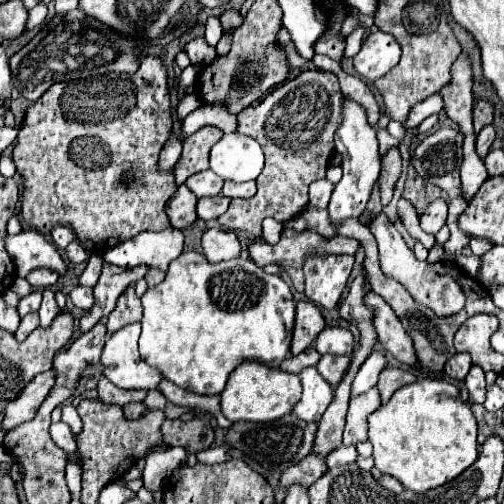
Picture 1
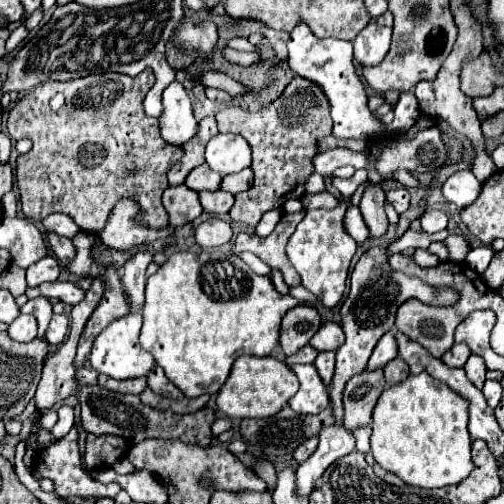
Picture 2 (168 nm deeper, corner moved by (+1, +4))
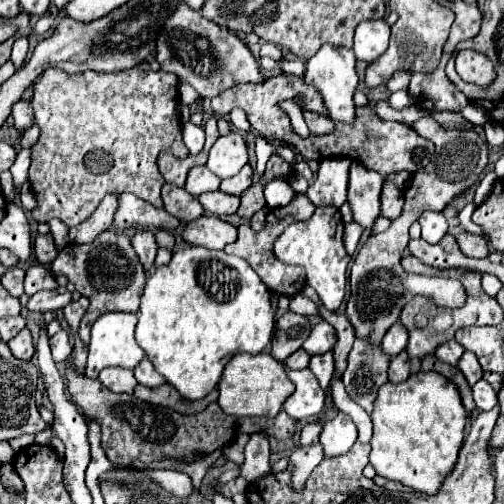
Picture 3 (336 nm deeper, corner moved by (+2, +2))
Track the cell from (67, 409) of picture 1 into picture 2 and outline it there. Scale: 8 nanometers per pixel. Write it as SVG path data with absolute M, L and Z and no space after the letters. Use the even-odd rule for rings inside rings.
M72 429L64 439L52 443L46 451L38 451L34 457L34 473L38 479L50 479L54 483L54 493L58 497L70 497L70 495L82 495L82 497L116 497L120 487L116 483L110 485L102 485L98 481L94 481L84 469L82 469L82 461L80 461L80 449L78 449L78 433L76 429ZM40 459L42 459L42 467L40 467Z

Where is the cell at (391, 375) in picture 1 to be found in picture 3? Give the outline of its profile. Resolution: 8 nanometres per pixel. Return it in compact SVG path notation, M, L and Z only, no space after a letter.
M401 351L397 357L391 359L391 365L389 365L389 381L391 383L401 383L409 375L411 375L411 371L409 371L409 357L407 357L405 351Z

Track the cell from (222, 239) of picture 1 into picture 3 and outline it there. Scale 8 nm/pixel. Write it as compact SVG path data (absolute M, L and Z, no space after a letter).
M199 217L187 223L183 231L183 239L187 243L207 249L223 249L225 245L235 241L235 237L237 229L231 223L221 221L219 217Z

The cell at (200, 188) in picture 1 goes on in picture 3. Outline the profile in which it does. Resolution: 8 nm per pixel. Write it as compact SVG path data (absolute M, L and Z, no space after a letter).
M193 167L189 171L189 177L187 177L187 183L185 183L185 189L199 197L201 193L205 191L217 191L219 189L219 183L221 179L217 175L213 175L207 167Z

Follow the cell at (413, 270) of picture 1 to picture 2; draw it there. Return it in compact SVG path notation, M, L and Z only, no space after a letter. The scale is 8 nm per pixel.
M368 185L360 201L360 213L370 229L372 237L382 237L388 229L388 219L384 213L384 189L380 185Z

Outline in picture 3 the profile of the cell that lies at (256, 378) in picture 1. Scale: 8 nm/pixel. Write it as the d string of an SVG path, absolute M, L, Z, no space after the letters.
M259 353L259 355L235 355L223 371L223 379L219 381L219 407L223 409L223 413L233 415L233 417L275 417L281 411L281 405L287 401L287 397L291 397L291 393L295 391L295 385L289 381L285 365L275 361L269 353Z

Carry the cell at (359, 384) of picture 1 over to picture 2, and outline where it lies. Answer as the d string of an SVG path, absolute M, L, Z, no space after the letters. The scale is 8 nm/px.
M388 331L380 341L378 347L374 349L370 361L368 361L368 369L376 369L376 367L384 367L388 361L392 361L398 355L398 347L396 347L396 337L394 331Z

